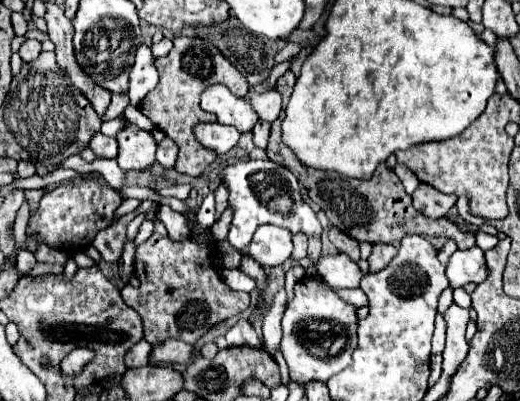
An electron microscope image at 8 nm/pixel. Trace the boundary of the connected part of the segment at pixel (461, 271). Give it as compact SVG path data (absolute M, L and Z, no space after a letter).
M479 247L465 251L455 251L447 263L447 279L453 287L463 287L465 283L481 283L489 275L485 253Z

